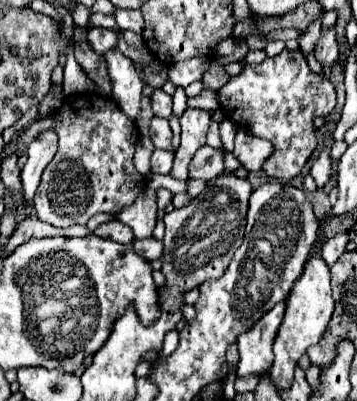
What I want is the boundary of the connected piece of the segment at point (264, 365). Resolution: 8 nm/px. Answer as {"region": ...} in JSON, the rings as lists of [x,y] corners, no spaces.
{"region":[[[278,302],[268,314],[264,314],[250,330],[238,336],[238,352],[240,352],[240,364],[238,364],[238,378],[244,378],[248,374],[264,374],[270,370],[274,362],[272,354],[272,342],[276,338],[276,330],[284,316],[284,302]]]}

